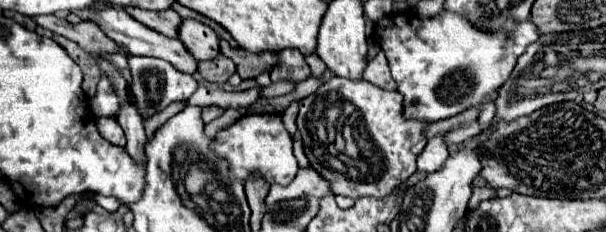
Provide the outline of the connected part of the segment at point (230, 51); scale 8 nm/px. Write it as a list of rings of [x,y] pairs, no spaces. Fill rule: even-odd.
[[[221,40],[221,54],[231,58],[237,66],[237,74],[247,80],[247,78],[257,78],[261,72],[271,72],[277,66],[277,56],[275,54],[253,54],[241,48],[231,48],[229,42]]]

